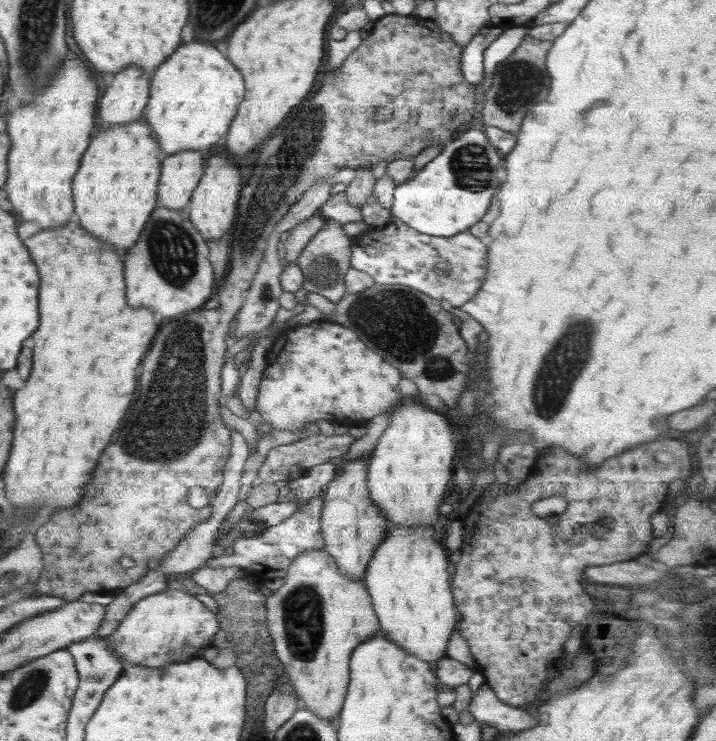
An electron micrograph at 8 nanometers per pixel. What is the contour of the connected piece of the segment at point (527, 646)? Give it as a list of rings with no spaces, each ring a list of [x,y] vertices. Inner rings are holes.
[[[674,435],[624,450],[592,470],[588,470],[580,459],[564,454],[562,450],[537,455],[534,470],[514,488],[514,492],[506,492],[510,491],[508,484],[492,482],[480,496],[470,497],[462,515],[462,556],[456,562],[451,577],[451,590],[459,616],[455,628],[481,666],[486,685],[494,691],[500,703],[514,707],[532,703],[538,692],[542,691],[548,679],[548,666],[562,656],[562,646],[572,634],[574,624],[570,622],[590,628],[590,652],[596,658],[596,674],[608,678],[628,666],[628,658],[634,652],[634,640],[638,638],[638,624],[618,616],[600,617],[590,596],[582,592],[580,578],[589,566],[633,562],[647,551],[655,538],[650,518],[664,508],[662,504],[670,482],[676,478],[682,479],[682,470],[684,480],[690,477],[691,457],[688,449]],[[551,496],[561,496],[567,500],[566,511],[551,516],[559,518],[556,524],[550,524],[532,512],[534,502]]]

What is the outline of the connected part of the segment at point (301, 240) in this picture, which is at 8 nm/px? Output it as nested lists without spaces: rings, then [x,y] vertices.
[[[314,213],[308,219],[304,219],[296,224],[296,227],[292,228],[285,241],[286,252],[284,260],[281,262],[282,266],[288,265],[290,261],[296,260],[307,243],[324,226],[326,226],[326,219],[320,213]]]

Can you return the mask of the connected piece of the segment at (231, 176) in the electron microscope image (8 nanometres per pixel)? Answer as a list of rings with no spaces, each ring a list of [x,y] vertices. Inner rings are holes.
[[[220,154],[210,157],[208,166],[204,170],[198,186],[193,190],[187,209],[188,220],[198,230],[200,237],[206,242],[208,239],[226,238],[231,236],[236,208],[240,198],[242,184],[240,184],[240,172],[242,168],[236,166],[240,162],[232,158],[223,158]]]

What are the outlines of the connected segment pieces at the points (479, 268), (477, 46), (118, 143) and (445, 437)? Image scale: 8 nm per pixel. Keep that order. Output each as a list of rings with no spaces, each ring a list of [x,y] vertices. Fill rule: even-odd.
[[[392,219],[384,227],[366,230],[362,237],[355,240],[351,246],[350,266],[359,271],[367,272],[374,280],[376,286],[402,286],[412,287],[416,291],[423,292],[430,298],[438,300],[442,308],[458,316],[462,320],[460,335],[467,344],[470,354],[475,353],[478,348],[478,334],[484,330],[476,319],[462,310],[462,305],[472,299],[480,285],[482,285],[484,274],[486,274],[487,240],[476,238],[468,231],[460,232],[455,236],[440,237],[429,236],[415,231],[411,226],[400,219]]]
[[[489,26],[478,32],[478,35],[475,35],[466,46],[462,46],[460,69],[462,69],[464,80],[477,86],[484,80],[484,49],[486,49],[486,47],[490,45],[490,42],[502,31],[500,27]]]
[[[142,117],[124,126],[103,126],[96,137],[89,140],[88,148],[80,159],[80,166],[72,181],[75,220],[87,234],[100,242],[126,252],[134,246],[144,230],[146,220],[158,207],[158,181],[161,173],[161,160],[164,158],[160,144],[152,138],[152,130]]]
[[[404,398],[388,413],[392,413],[390,426],[386,428],[384,435],[380,436],[374,452],[368,458],[367,484],[370,500],[389,525],[428,524],[433,527],[438,522],[437,518],[440,518],[438,506],[443,503],[444,494],[454,478],[452,462],[454,462],[456,443],[452,438],[452,429],[444,416],[426,408],[422,398]]]

